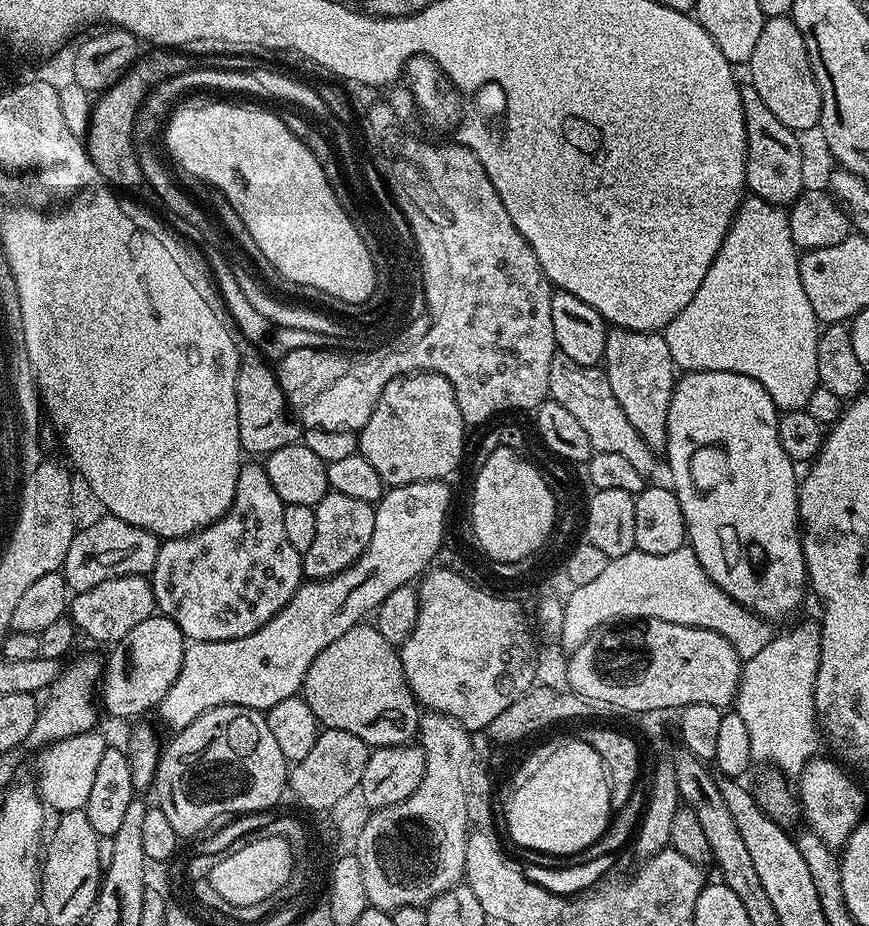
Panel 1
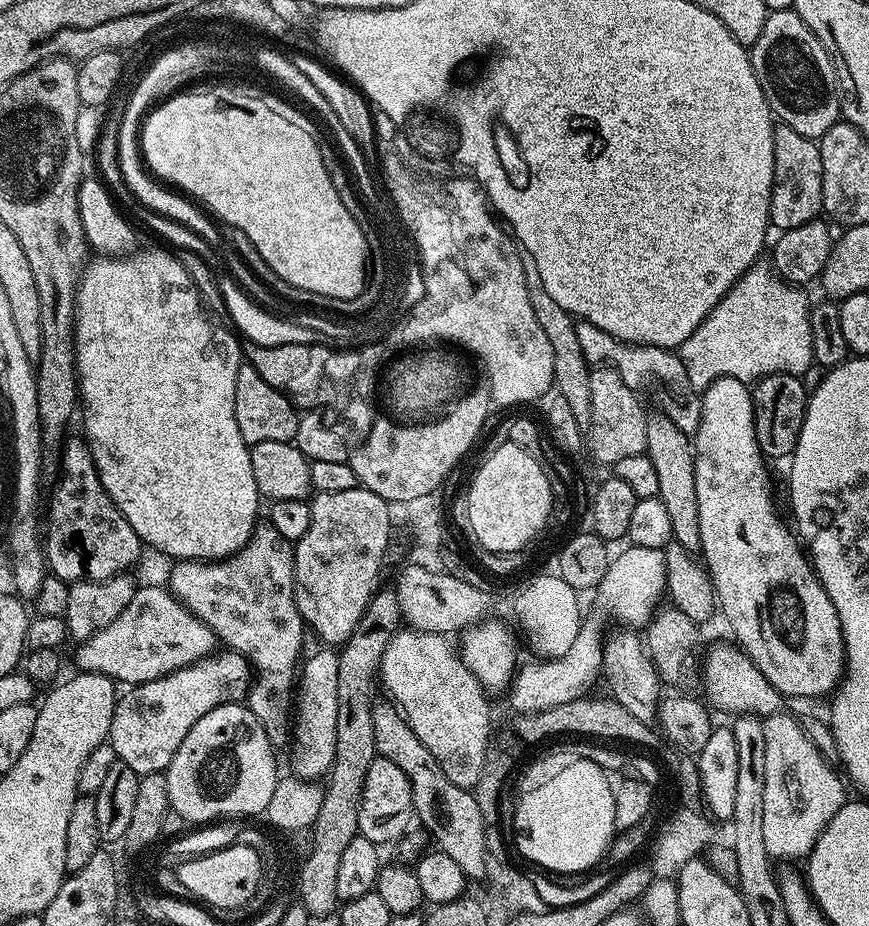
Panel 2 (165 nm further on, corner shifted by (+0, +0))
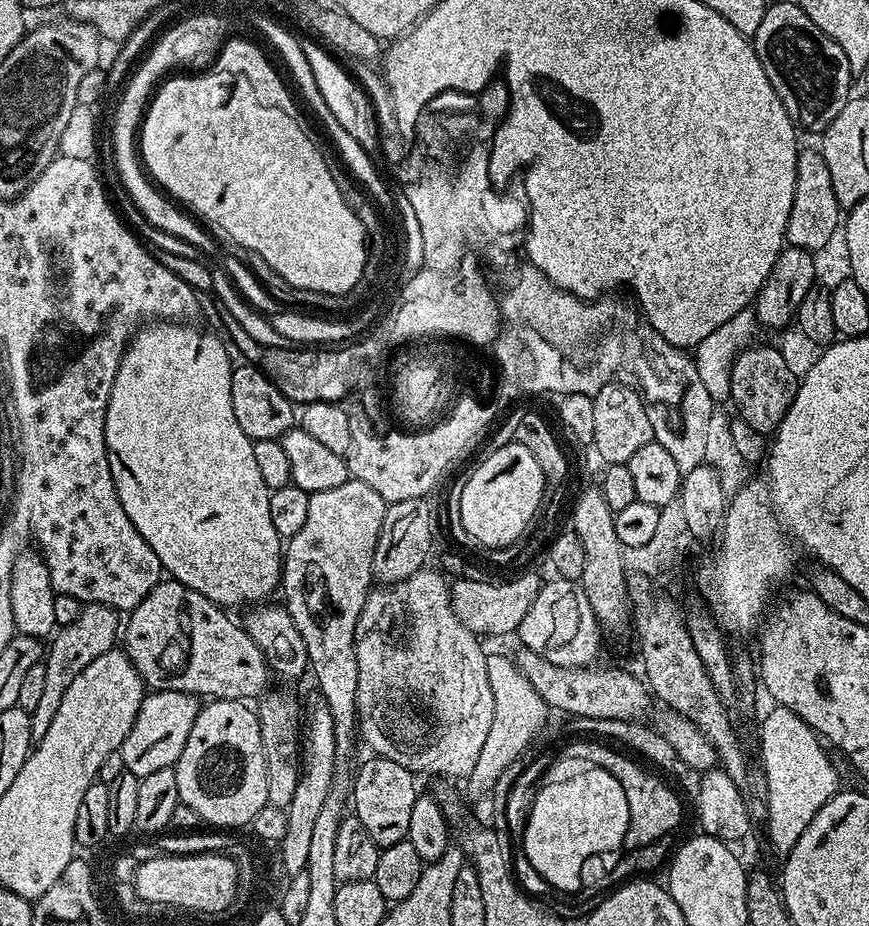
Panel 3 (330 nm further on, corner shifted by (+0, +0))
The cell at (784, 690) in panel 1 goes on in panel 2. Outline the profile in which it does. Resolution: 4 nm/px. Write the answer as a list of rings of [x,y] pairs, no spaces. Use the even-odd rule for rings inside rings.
[[[772,714],[763,721],[765,730],[765,785],[763,787],[763,825],[762,838],[768,840],[768,855],[782,859],[782,862],[796,862],[799,858],[808,857],[818,838],[826,830],[830,818],[846,802],[841,773],[831,768],[829,761],[817,750],[803,730],[799,719],[794,715]]]

